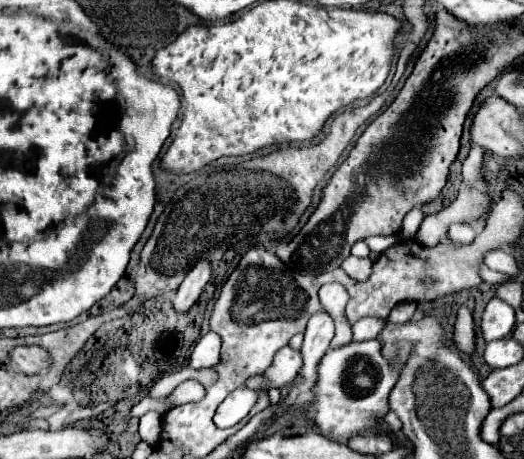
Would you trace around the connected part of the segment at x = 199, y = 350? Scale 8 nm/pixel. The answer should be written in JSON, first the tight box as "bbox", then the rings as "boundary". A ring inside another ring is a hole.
{"bbox":[190,331,222,369],"boundary":[[[208,331],[194,347],[194,353],[190,357],[190,367],[192,369],[202,369],[202,367],[214,367],[220,363],[220,347],[222,339],[218,333]],[[202,359],[202,361],[200,361]],[[204,363],[204,365],[200,365]]]}

